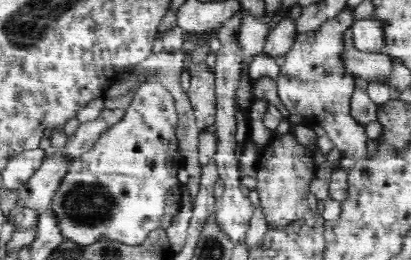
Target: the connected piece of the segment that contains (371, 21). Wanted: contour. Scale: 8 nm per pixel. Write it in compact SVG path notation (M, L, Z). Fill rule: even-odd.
M380 16L360 19L352 25L354 44L362 52L381 54L387 41L390 20Z

